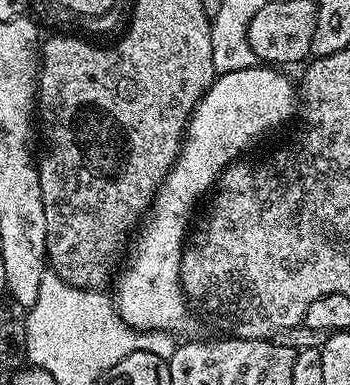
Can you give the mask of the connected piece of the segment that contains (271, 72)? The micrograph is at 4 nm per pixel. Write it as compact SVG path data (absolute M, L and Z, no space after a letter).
M258 64L239 72L218 74L209 85L209 91L201 95L189 118L181 155L157 190L151 213L136 235L137 243L135 238L133 251L131 246L127 254L129 267L121 278L119 301L119 313L126 326L138 332L166 330L169 334L181 334L188 328L191 306L181 291L181 252L187 241L185 228L188 224L190 227L194 217L193 205L212 191L225 167L244 155L241 153L260 134L275 129L292 114L294 117L299 102L294 79L292 82L277 70L280 69Z

